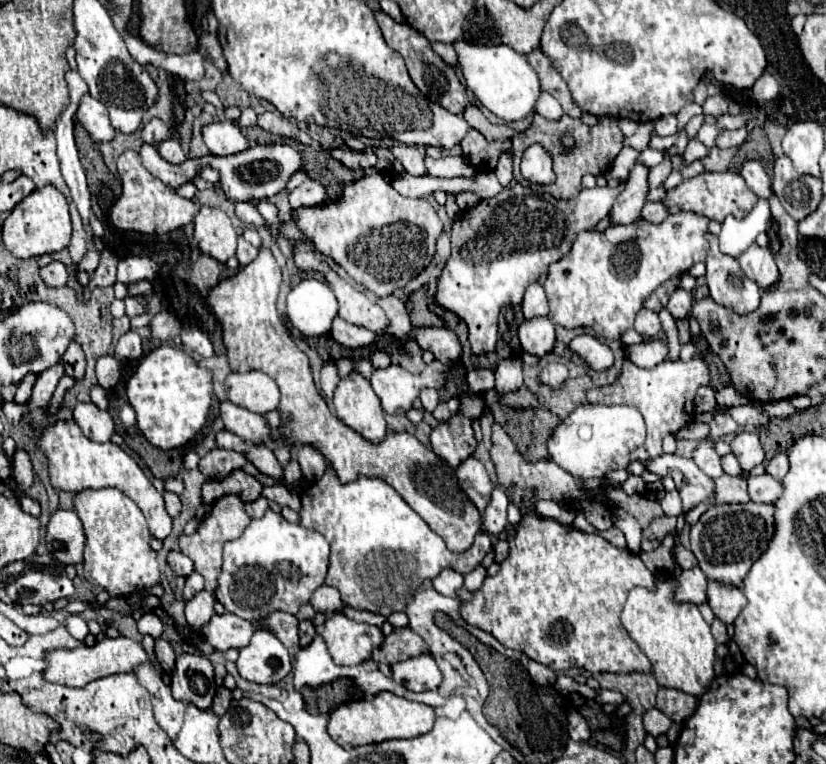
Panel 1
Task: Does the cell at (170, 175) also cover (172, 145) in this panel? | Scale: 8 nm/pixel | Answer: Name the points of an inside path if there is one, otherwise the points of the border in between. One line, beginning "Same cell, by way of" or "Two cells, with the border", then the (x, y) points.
Two cells, with the border (157, 147), (159, 154), (167, 162), (174, 163), (174, 165), (181, 165), (183, 162), (185, 162), (186, 159)

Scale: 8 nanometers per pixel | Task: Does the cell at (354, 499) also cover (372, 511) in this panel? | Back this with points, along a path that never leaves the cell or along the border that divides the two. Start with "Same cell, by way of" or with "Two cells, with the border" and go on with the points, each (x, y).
Same cell, by way of (362, 508)

